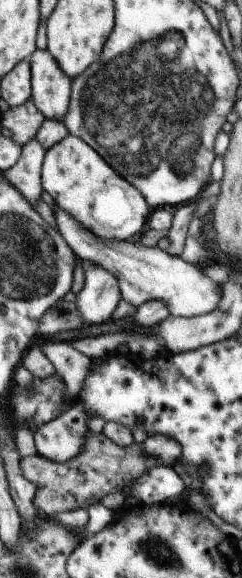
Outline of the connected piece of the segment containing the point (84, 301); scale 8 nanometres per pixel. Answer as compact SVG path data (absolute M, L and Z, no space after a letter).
M83 260L86 266L86 282L82 292L75 293L75 304L80 316L92 324L104 324L114 314L122 300L119 280L111 272L92 262Z

